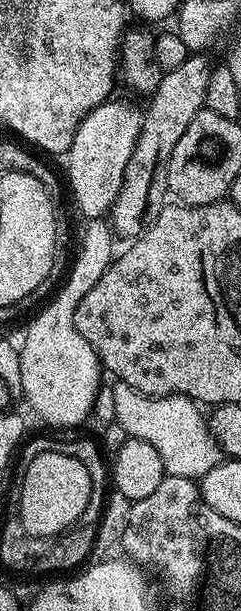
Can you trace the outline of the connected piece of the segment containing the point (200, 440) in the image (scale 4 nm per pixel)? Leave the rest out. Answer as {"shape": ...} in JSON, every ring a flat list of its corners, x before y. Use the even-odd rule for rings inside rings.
{"shape":[[116,382,113,387,112,394,108,388,101,389,96,398,95,417,104,418,103,420,115,419,122,424,122,428,126,428,128,437,146,440,146,444,151,444,157,450,158,456,162,456,165,475,199,480,206,472,210,472,210,468,222,461,222,451,216,442,209,419,191,398,185,398,182,394,167,394,165,398,153,398,151,394,140,394,124,382]]}

